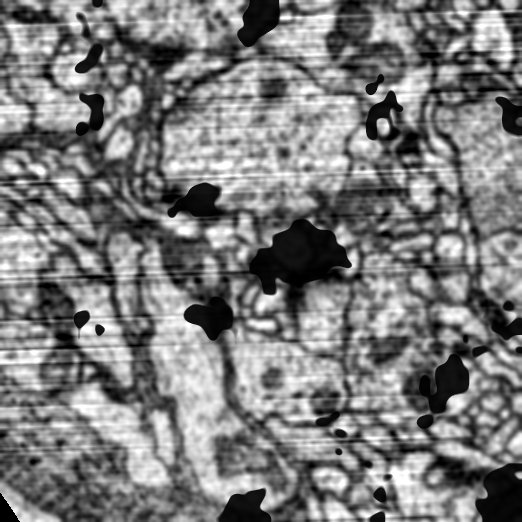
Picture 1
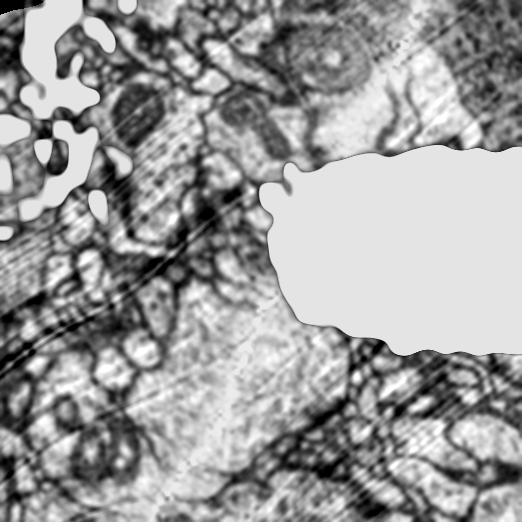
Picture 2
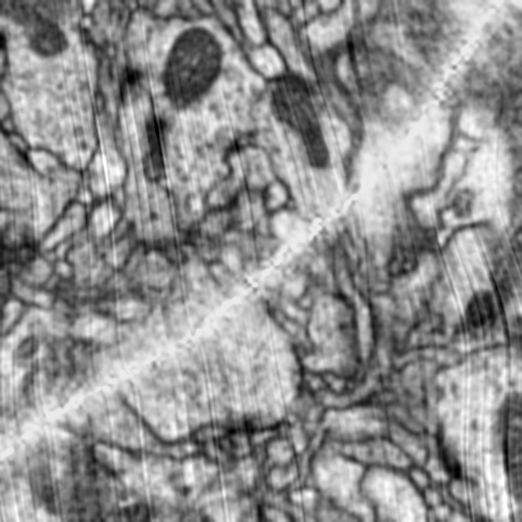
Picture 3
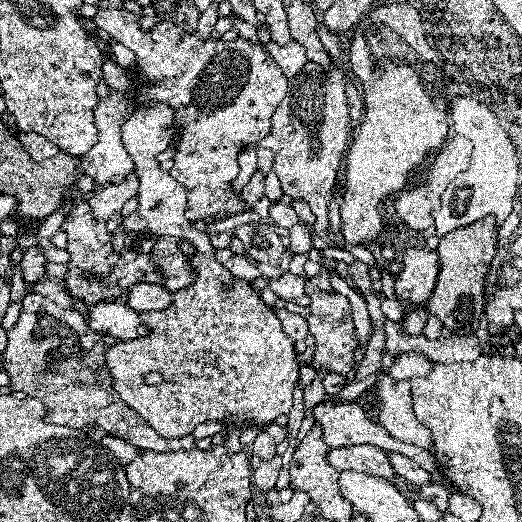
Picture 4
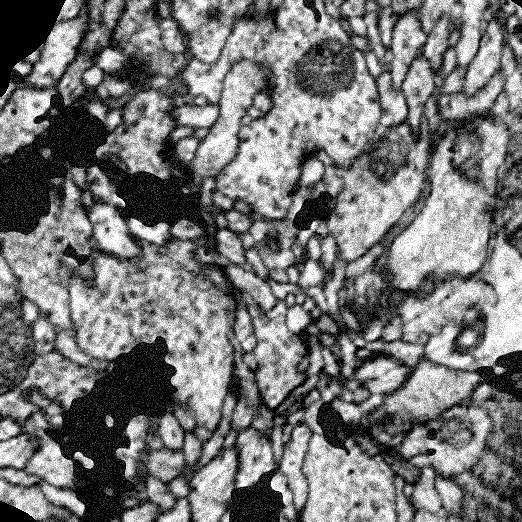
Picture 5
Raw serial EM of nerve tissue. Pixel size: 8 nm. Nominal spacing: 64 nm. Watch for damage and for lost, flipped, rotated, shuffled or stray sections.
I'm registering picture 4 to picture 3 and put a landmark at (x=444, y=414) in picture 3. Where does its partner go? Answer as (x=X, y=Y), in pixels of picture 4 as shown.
(x=434, y=427)

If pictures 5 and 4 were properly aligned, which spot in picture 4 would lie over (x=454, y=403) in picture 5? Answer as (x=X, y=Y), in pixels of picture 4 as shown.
(x=499, y=246)

